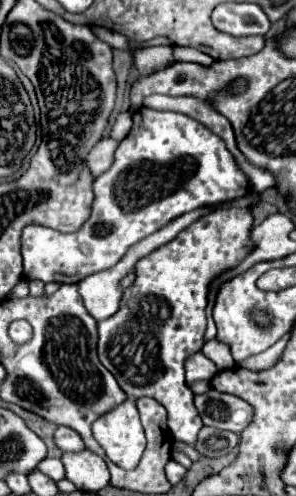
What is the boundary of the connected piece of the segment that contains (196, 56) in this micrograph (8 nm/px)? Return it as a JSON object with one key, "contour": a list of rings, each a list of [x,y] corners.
{"contour":[[[173,44],[171,48],[173,48],[175,61],[197,62],[197,64],[203,64],[203,66],[213,64],[213,58],[207,56],[207,54],[201,52],[201,50],[193,50],[193,48],[187,48],[187,46],[175,46],[175,44]]]}

